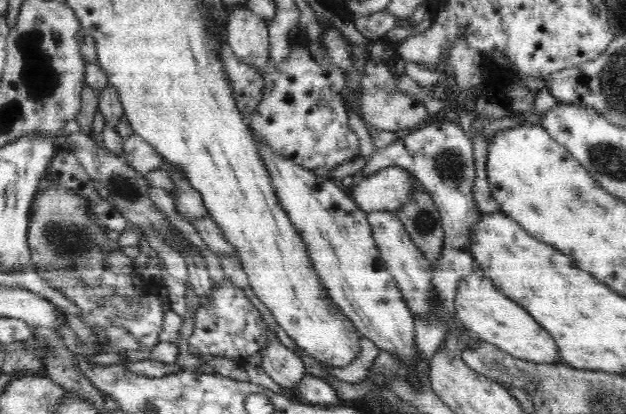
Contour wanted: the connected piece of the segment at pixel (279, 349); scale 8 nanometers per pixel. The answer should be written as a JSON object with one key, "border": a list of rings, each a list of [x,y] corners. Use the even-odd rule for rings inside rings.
{"border":[[[280,341],[270,343],[260,353],[266,373],[284,389],[298,387],[306,375],[302,359],[294,351],[284,347]]]}

